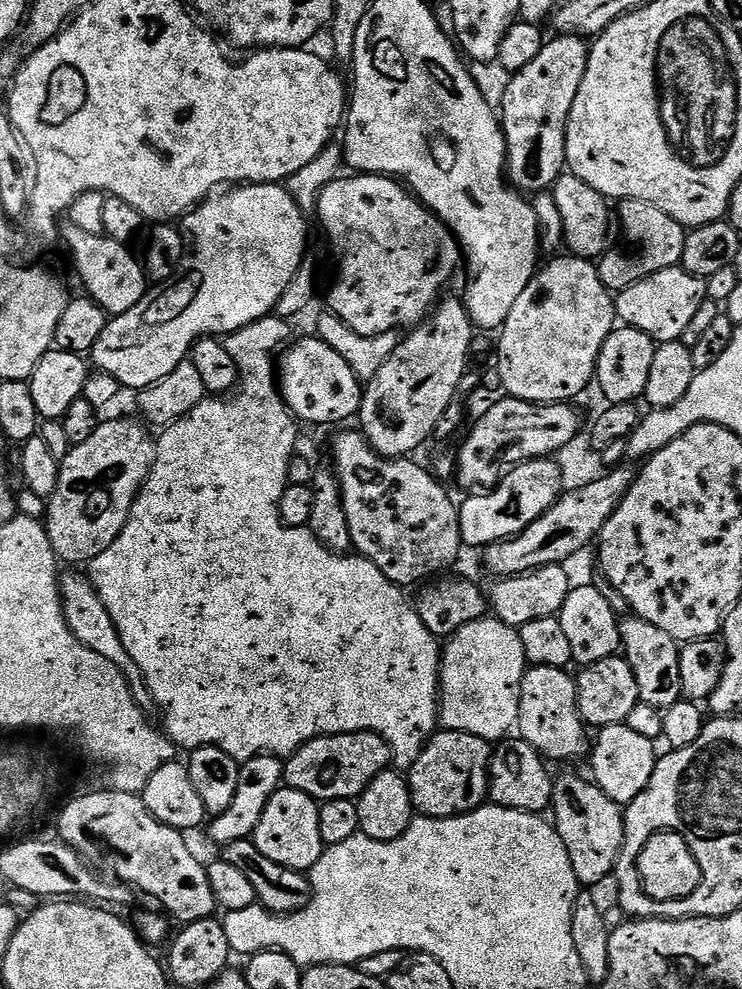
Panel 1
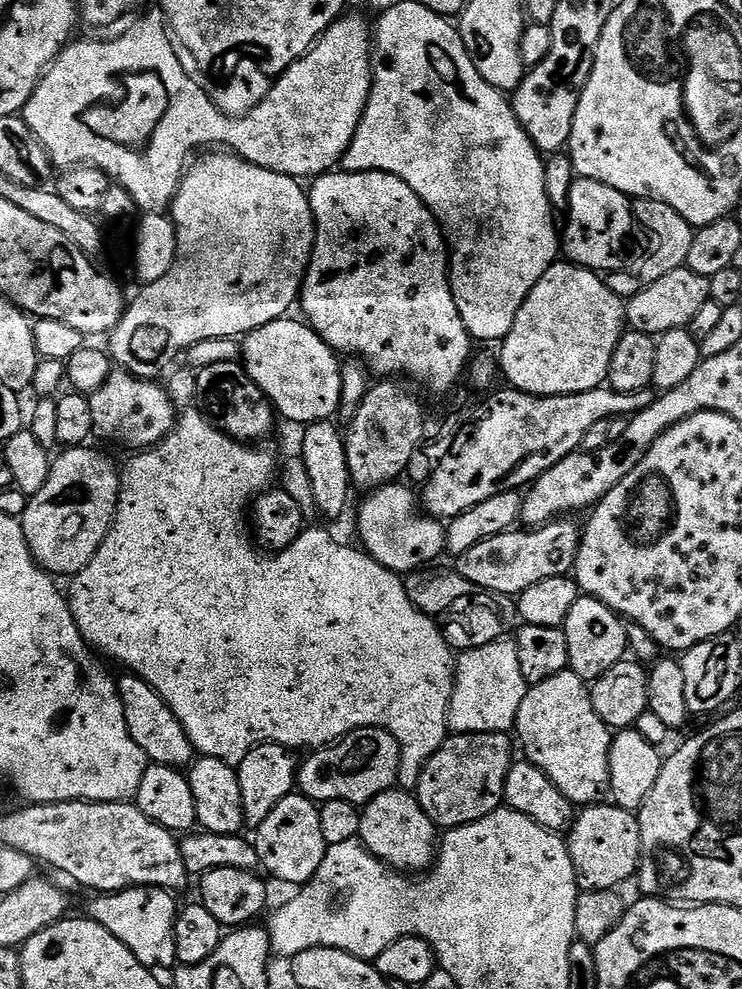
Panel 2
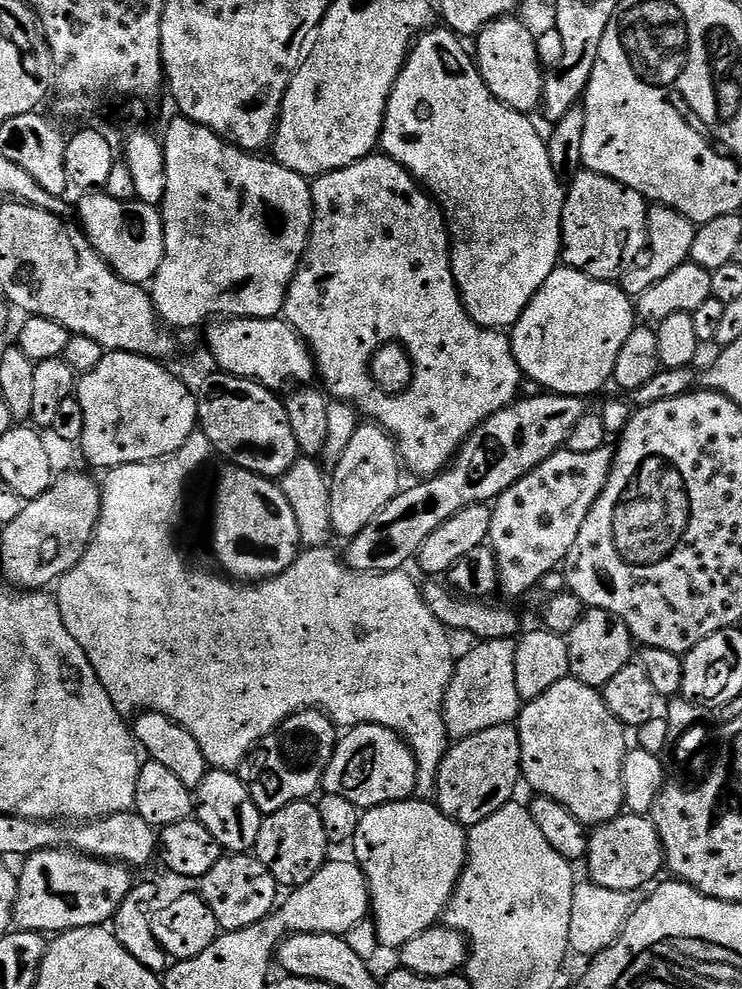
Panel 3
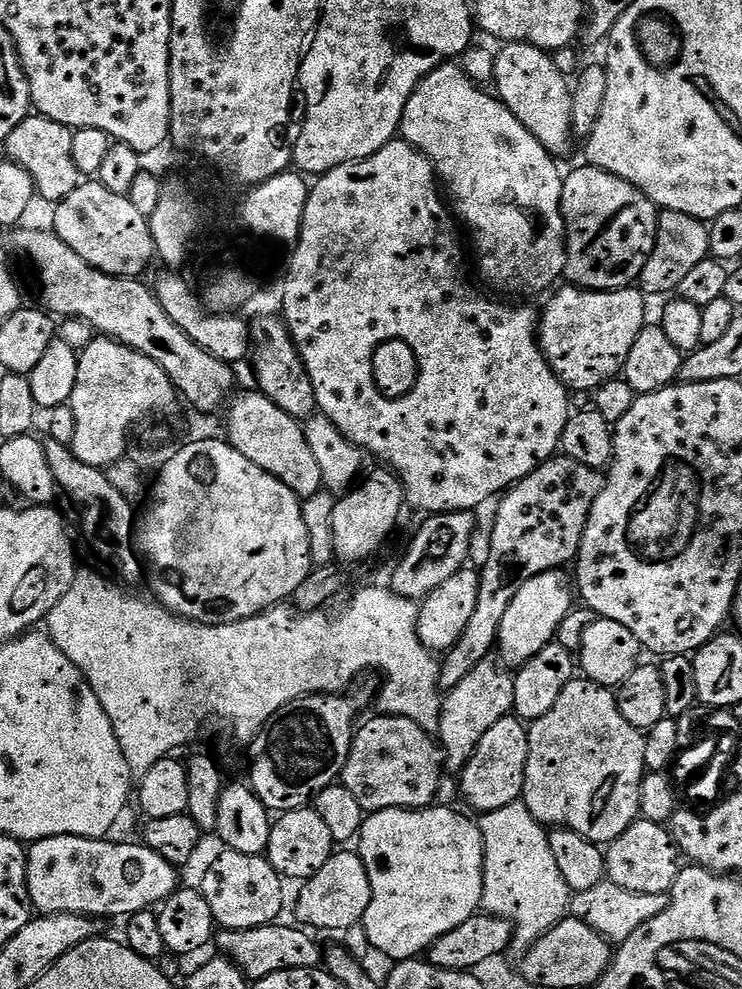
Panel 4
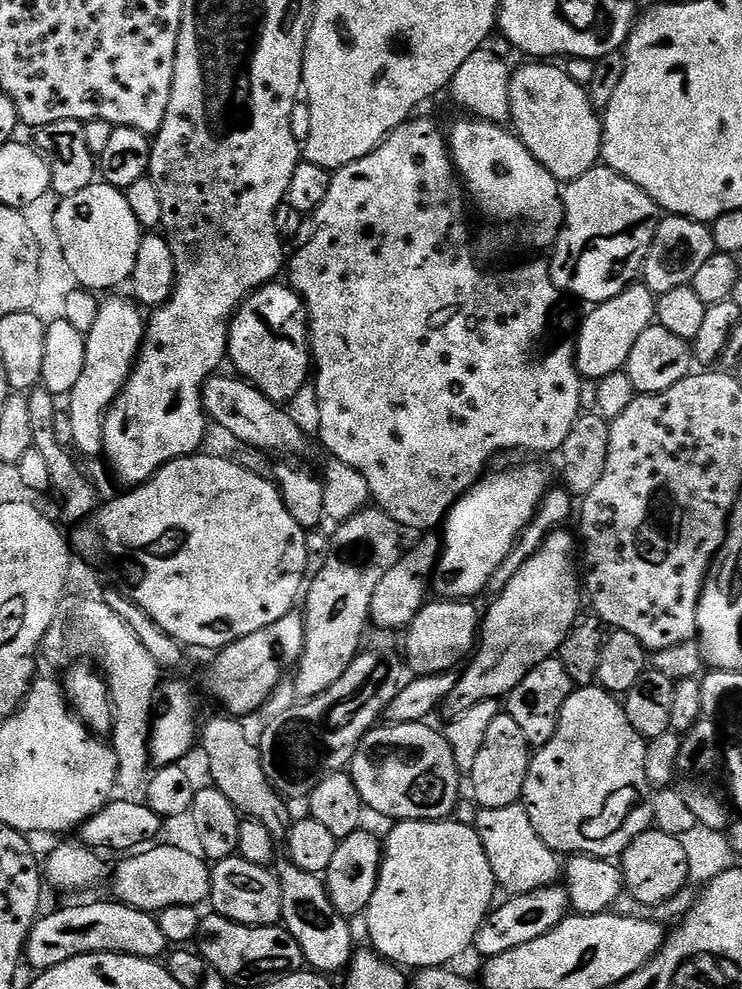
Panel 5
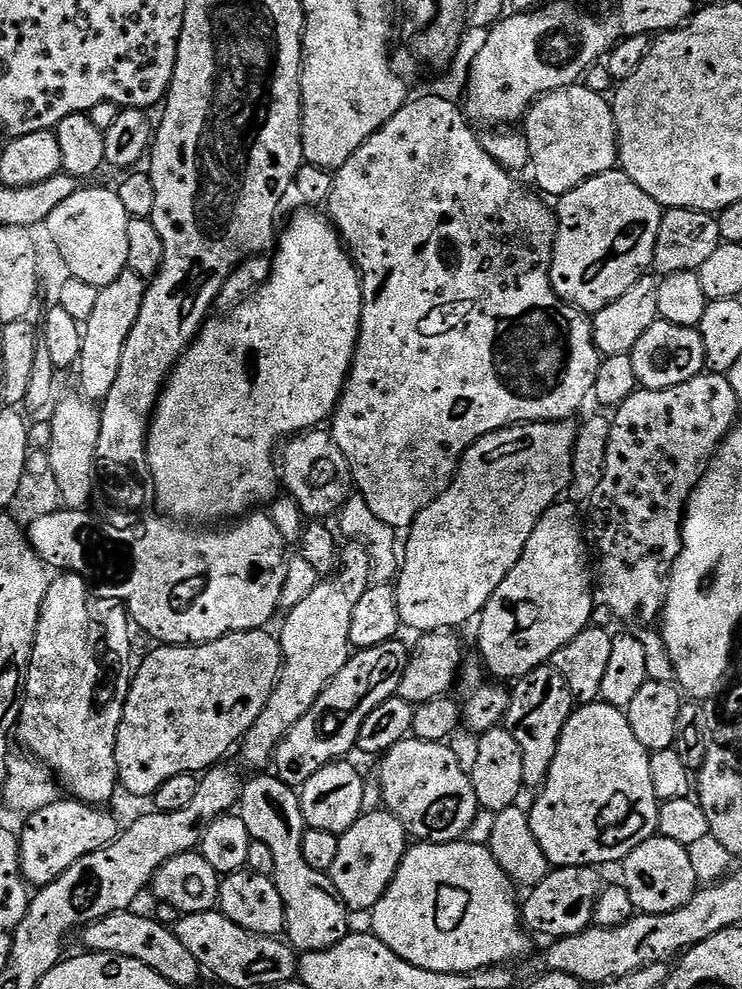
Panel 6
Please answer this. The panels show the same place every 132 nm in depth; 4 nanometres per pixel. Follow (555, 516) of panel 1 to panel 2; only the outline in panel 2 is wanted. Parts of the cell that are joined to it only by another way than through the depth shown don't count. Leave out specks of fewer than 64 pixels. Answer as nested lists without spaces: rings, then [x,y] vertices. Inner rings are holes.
[[[575,519],[551,520],[549,524],[524,530],[528,532],[509,530],[494,538],[486,538],[478,542],[478,546],[470,546],[466,554],[455,557],[454,569],[463,578],[486,591],[519,597],[521,592],[530,590],[530,586],[535,586],[537,582],[567,576],[575,569],[582,528],[572,520]]]

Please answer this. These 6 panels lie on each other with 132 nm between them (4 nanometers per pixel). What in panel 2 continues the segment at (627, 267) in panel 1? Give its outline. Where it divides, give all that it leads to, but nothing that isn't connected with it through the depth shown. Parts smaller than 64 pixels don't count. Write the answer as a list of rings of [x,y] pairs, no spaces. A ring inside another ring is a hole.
[[[636,198],[632,200],[632,212],[636,215],[637,225],[643,231],[645,228],[656,239],[656,249],[653,250],[649,260],[647,257],[643,261],[642,267],[639,269],[640,276],[632,276],[636,274],[627,271],[614,272],[607,277],[610,290],[614,290],[614,294],[621,298],[638,294],[638,290],[642,290],[650,282],[658,282],[658,278],[662,278],[662,274],[670,274],[670,270],[685,267],[690,258],[690,242],[694,242],[696,237],[694,225],[686,222],[686,218],[682,218],[682,214],[678,214],[678,210],[674,210],[674,206],[666,206],[666,202],[658,202],[654,198]]]

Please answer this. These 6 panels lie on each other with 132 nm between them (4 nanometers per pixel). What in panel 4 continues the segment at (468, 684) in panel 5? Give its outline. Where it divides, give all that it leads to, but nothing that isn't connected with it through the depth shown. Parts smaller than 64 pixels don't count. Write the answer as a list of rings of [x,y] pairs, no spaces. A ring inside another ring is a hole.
[[[560,570],[543,572],[527,580],[518,590],[518,594],[514,594],[514,602],[510,602],[506,609],[502,626],[496,635],[498,660],[503,667],[518,670],[526,662],[530,662],[530,658],[534,658],[538,650],[555,641],[558,626],[562,626],[562,618],[566,618],[566,614],[574,607],[574,592],[570,587],[569,577],[567,580],[564,574]]]

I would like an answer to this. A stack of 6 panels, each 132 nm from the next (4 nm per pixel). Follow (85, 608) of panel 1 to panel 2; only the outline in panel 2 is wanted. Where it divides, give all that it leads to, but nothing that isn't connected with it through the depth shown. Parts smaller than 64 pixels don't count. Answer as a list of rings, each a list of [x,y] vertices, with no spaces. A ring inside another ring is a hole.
[[[124,674],[118,680],[122,707],[125,711],[126,724],[130,736],[142,748],[153,764],[165,764],[171,768],[183,769],[191,765],[194,759],[194,749],[182,722],[170,710],[170,706],[141,676]]]

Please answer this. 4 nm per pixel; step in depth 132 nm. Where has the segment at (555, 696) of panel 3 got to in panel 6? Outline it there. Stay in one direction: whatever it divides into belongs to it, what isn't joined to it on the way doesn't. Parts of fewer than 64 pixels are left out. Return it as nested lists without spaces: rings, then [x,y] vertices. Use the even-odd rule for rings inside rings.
[[[603,702],[577,707],[562,730],[558,754],[550,766],[543,788],[535,793],[536,801],[528,812],[534,838],[542,846],[549,865],[562,867],[605,866],[622,862],[642,842],[657,835],[660,826],[660,806],[650,774],[651,755],[630,730],[627,715],[621,709]]]

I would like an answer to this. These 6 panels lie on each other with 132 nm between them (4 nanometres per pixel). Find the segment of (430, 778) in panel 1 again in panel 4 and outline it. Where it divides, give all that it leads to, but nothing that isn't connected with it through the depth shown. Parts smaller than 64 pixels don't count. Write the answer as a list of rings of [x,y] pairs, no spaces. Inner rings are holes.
[[[509,714],[494,722],[482,742],[478,742],[470,762],[466,762],[458,774],[458,792],[463,803],[465,800],[473,808],[473,813],[483,814],[502,810],[502,806],[510,806],[515,800],[521,799],[529,754],[530,742],[525,721]]]

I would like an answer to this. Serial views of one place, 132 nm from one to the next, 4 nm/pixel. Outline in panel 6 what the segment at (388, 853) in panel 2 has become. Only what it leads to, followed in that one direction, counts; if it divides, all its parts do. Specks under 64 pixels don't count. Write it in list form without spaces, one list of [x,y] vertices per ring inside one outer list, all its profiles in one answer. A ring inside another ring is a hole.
[[[413,843],[405,852],[386,894],[370,910],[375,936],[390,946],[398,958],[422,970],[477,972],[493,966],[508,966],[513,963],[511,960],[522,959],[532,948],[529,933],[522,927],[514,881],[498,866],[491,848],[483,843],[468,843]]]

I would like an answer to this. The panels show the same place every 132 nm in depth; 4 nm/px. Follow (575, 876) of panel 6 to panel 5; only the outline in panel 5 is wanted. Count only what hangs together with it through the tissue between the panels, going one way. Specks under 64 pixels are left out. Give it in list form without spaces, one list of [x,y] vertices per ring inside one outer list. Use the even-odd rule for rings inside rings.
[[[555,884],[548,885],[544,888],[539,888],[536,891],[521,892],[508,898],[502,906],[497,905],[484,919],[479,932],[476,935],[473,947],[475,951],[479,951],[481,957],[487,958],[505,953],[506,950],[512,950],[515,946],[522,946],[523,943],[532,942],[543,934],[548,933],[554,926],[561,923],[564,917],[568,914],[569,909],[568,891],[563,885]]]

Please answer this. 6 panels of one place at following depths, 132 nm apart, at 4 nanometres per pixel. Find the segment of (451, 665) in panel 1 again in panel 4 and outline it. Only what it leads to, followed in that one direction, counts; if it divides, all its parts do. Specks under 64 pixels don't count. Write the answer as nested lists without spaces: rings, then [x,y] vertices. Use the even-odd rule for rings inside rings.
[[[489,658],[482,661],[458,686],[447,689],[440,705],[440,730],[438,744],[442,749],[442,760],[449,773],[459,774],[470,762],[478,742],[494,722],[498,722],[512,712],[514,706],[514,676],[509,669],[501,666],[495,659]]]

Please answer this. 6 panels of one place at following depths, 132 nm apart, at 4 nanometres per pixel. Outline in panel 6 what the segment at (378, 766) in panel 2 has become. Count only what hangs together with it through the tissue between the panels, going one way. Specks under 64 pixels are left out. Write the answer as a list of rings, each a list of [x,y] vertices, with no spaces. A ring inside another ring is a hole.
[[[405,738],[398,741],[390,751],[383,753],[378,763],[380,763],[380,792],[384,795],[383,807],[389,812],[395,812],[417,841],[425,844],[455,844],[467,837],[464,835],[471,830],[476,815],[481,815],[482,809],[478,802],[478,794],[474,792],[470,773],[462,770],[458,758],[454,758],[454,750],[447,743]]]

